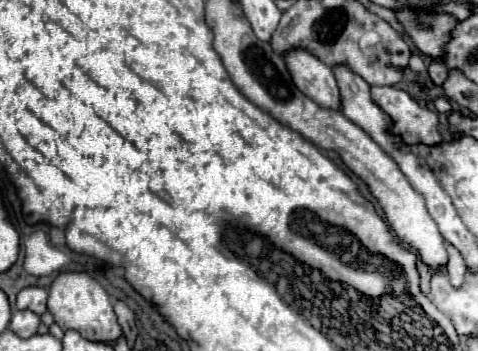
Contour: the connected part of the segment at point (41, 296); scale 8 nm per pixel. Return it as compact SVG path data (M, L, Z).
M31 286L23 288L17 296L17 310L31 310L35 314L43 314L47 310L47 288Z

